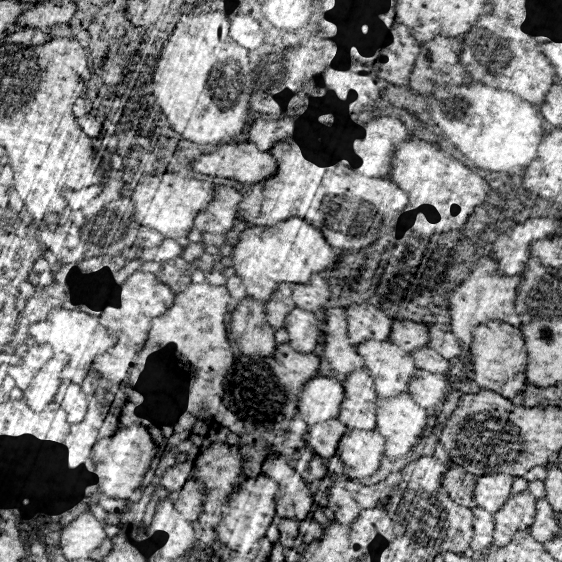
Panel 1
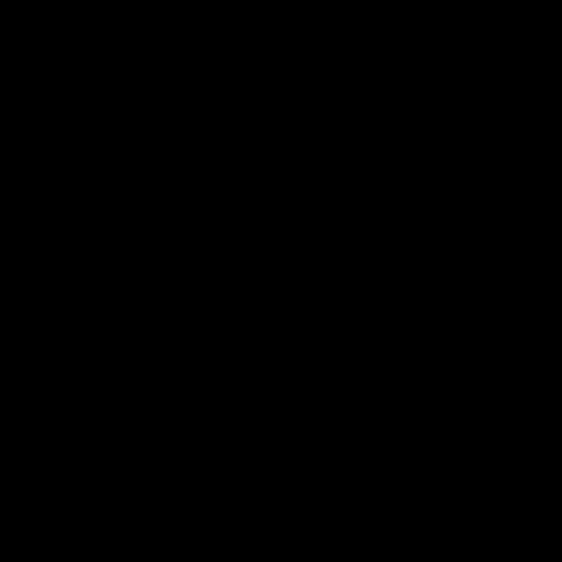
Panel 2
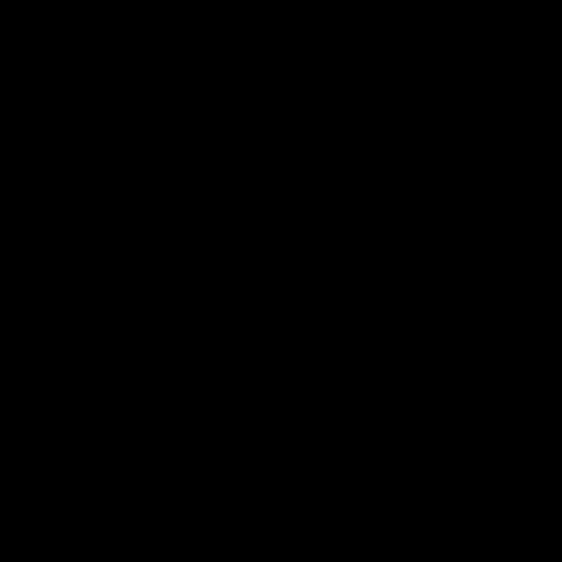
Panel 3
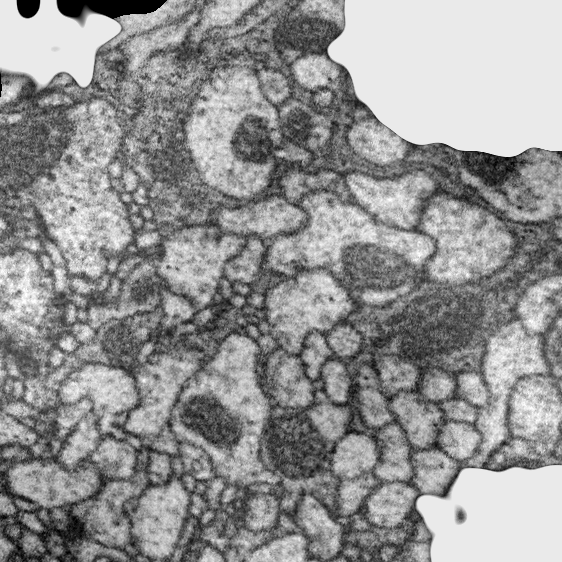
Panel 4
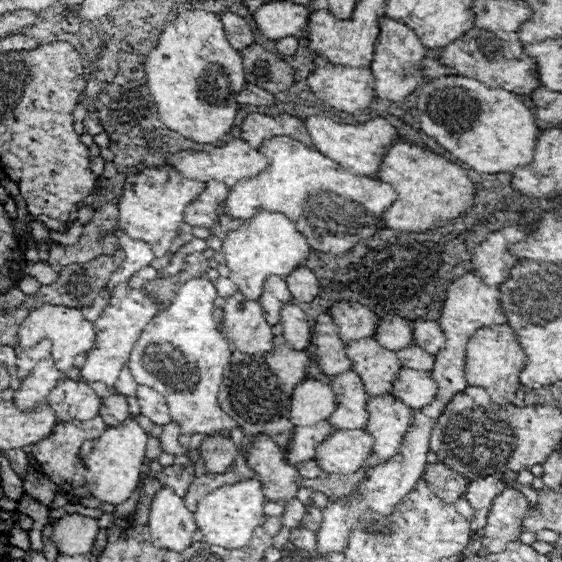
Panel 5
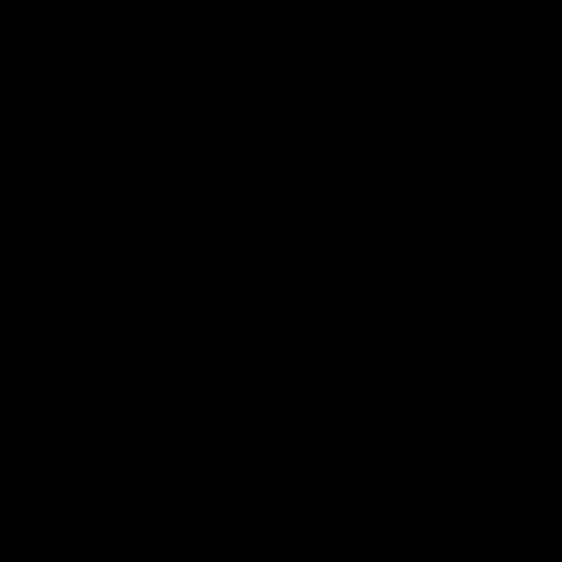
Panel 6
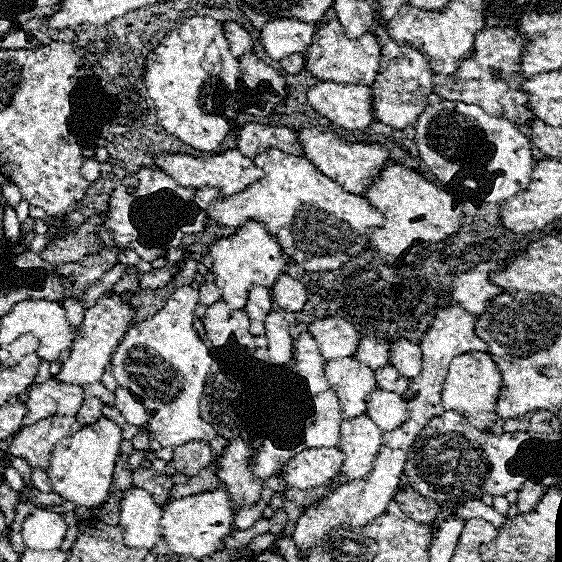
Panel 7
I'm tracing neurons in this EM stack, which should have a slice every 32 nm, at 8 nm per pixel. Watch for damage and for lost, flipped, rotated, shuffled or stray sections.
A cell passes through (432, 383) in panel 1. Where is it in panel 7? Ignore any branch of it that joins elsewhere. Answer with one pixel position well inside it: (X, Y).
(389, 411)

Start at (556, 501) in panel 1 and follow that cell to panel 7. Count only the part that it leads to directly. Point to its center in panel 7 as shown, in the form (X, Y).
(529, 496)

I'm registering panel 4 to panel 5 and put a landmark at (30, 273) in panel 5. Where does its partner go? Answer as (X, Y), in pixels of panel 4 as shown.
(69, 331)

